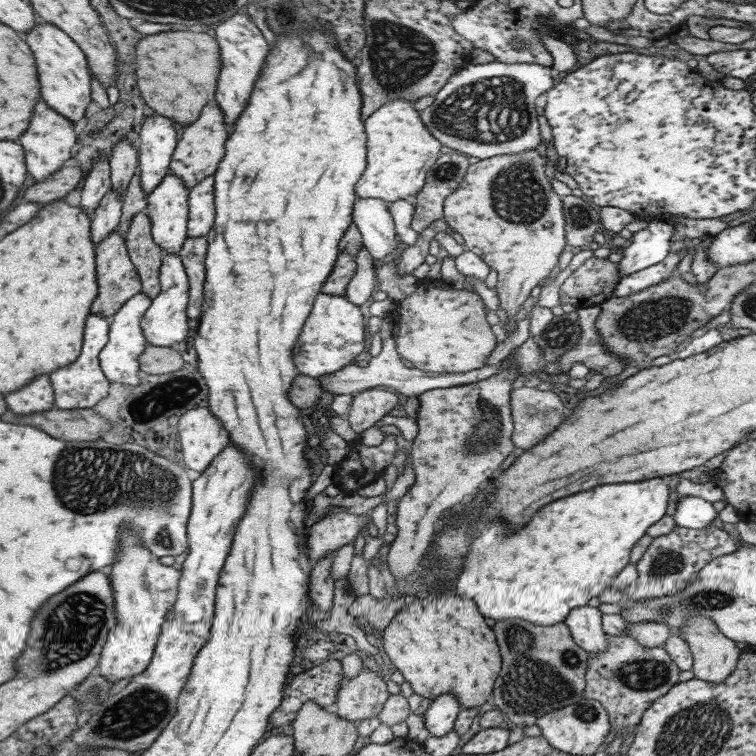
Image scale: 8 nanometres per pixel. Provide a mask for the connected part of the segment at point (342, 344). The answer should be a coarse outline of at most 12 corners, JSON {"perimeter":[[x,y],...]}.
{"perimeter":[[317,294],[293,346],[311,378],[352,364],[365,348],[361,310]]}

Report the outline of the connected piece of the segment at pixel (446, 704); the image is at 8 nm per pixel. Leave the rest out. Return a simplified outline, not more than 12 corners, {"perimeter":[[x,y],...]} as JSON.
{"perimeter":[[449,692],[433,699],[422,719],[439,738],[454,727],[461,709]]}

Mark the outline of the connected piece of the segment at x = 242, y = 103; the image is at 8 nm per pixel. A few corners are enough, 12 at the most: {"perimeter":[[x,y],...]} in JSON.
{"perimeter":[[247,14],[213,25],[215,104],[225,124],[247,106],[269,46]]}

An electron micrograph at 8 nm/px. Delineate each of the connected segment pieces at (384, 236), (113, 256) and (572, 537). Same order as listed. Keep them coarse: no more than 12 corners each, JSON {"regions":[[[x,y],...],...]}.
{"regions":[[[357,198],[351,221],[375,262],[395,257],[387,204]],[[117,230],[95,245],[89,314],[109,319],[140,292]],[[661,477],[489,524],[453,584],[491,620],[563,623],[664,516]]]}

